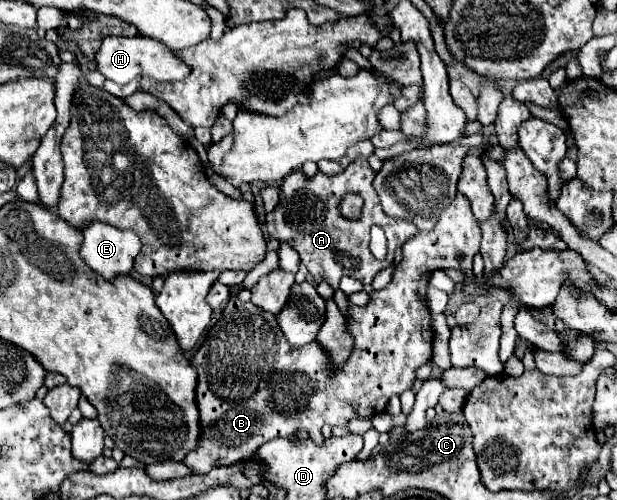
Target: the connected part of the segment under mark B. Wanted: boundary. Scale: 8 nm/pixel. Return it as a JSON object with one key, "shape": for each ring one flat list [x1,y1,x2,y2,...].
{"shape":[[458,193,430,233,418,233,402,245,404,257,392,281,382,291,374,291,366,307,350,303,352,321,348,325,354,335,354,351,342,371,332,377,328,377,326,353,318,349,316,341,304,349,286,345,272,313,232,297,190,361,198,371,200,439,198,447,186,455,184,465,194,473,208,473,212,467,250,459,266,441,292,437,296,429,308,431,310,439,322,445,322,425,346,427,356,417,382,413,388,399,410,389,416,369,432,359,432,327,426,305,430,273,452,265,472,279,472,259,478,249,478,221,470,213,466,197]]}

